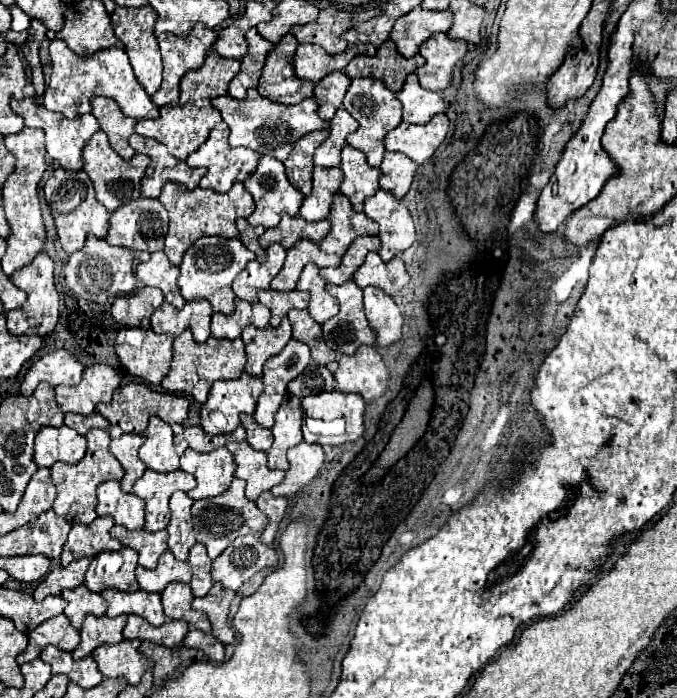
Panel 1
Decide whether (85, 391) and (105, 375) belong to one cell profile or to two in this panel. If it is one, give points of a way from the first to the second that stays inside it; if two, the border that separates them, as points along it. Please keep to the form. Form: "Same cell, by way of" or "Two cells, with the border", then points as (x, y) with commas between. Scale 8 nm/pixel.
Same cell, by way of (93, 391), (98, 376)

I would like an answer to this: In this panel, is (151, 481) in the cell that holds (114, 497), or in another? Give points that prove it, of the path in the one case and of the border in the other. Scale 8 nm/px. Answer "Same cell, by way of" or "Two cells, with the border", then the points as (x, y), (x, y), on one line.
Two cells, with the border (132, 493), (138, 496), (138, 498), (141, 498), (145, 504), (145, 524), (143, 529)

